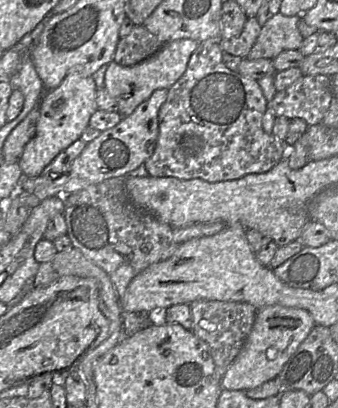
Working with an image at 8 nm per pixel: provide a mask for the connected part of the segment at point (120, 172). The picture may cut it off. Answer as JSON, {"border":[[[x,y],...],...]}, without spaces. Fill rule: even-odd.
{"border":[[[159,89],[113,128],[102,131],[100,135],[87,143],[81,154],[72,163],[67,174],[57,178],[49,177],[53,183],[39,187],[32,193],[40,201],[52,196],[68,195],[81,191],[91,185],[112,178],[127,178],[130,173],[142,166],[152,155],[159,133],[158,113],[167,99],[168,89]]]}

